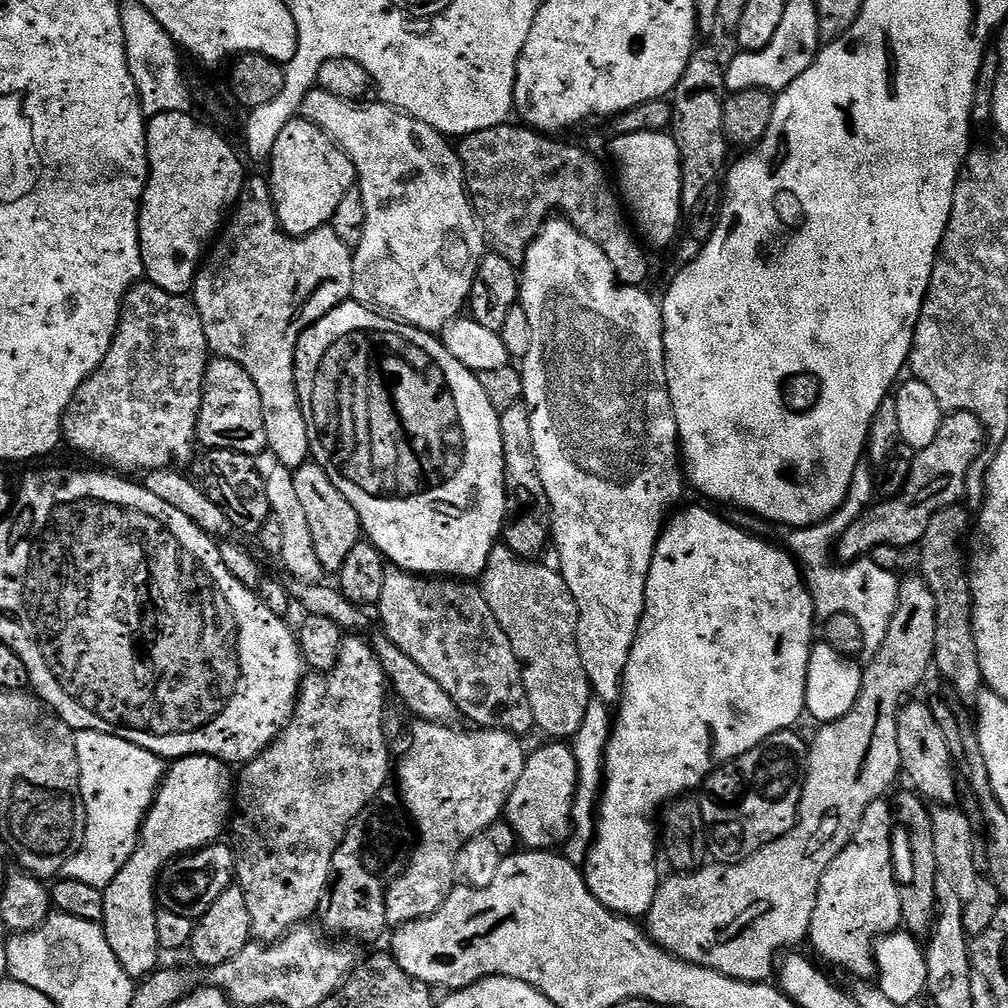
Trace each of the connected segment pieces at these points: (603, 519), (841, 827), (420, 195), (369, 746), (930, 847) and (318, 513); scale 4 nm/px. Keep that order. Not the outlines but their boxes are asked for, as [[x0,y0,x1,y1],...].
[[518,218,686,705],[646,574,938,984],[300,86,486,334],[230,634,390,942],[894,790,940,938],[294,462,362,573]]

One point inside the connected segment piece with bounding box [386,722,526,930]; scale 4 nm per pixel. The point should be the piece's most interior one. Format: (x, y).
(454, 784)

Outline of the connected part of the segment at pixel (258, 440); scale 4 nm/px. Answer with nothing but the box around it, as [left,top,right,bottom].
[196,359,267,458]

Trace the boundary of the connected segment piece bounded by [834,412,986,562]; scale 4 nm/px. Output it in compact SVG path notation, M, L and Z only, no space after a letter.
M969 412L947 413L942 426L938 426L938 438L917 451L906 486L902 486L898 495L873 503L841 534L834 545L835 559L840 562L862 560L878 546L907 550L911 544L912 547L919 545L926 526L930 526L930 518L934 518L938 510L964 500L966 474L974 461L981 459L980 447L983 449L985 444L986 433L977 416Z

